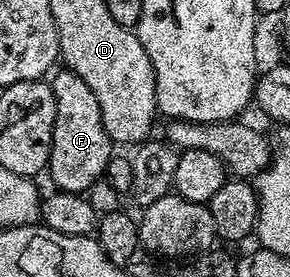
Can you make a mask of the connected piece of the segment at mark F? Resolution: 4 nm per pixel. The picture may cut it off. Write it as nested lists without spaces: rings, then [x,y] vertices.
[[[63,68],[61,72],[55,72],[50,81],[56,95],[56,123],[52,131],[48,174],[54,180],[55,190],[85,194],[94,183],[103,180],[112,156],[112,142],[108,131],[104,131],[100,103],[96,103],[92,87],[88,87],[88,83],[84,83],[84,79],[71,69]]]

